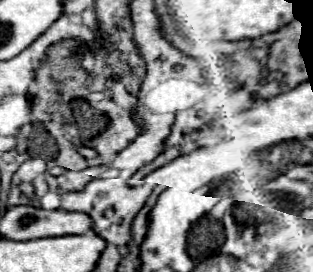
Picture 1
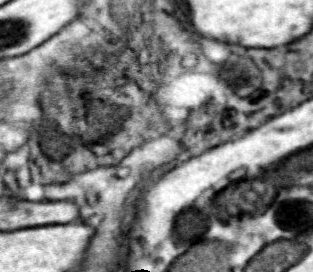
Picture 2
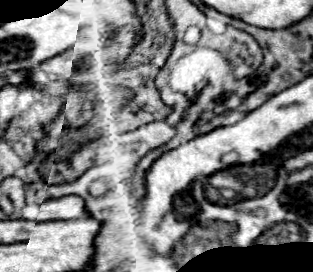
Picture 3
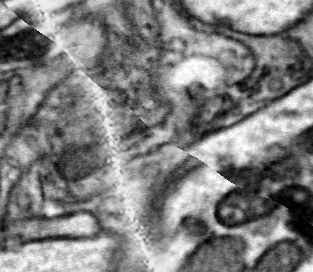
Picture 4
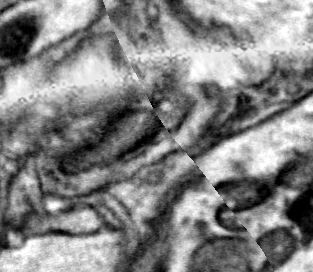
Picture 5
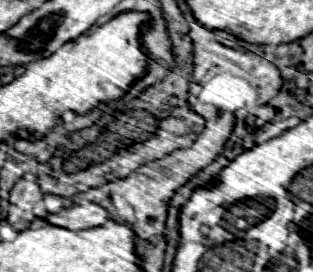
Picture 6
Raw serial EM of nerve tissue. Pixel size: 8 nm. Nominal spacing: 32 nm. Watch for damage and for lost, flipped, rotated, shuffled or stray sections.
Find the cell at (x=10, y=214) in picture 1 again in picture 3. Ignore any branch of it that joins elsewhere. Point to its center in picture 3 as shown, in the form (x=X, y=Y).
(x=1, y=231)

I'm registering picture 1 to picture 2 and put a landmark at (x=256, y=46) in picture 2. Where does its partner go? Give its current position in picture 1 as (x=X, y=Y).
(x=241, y=38)

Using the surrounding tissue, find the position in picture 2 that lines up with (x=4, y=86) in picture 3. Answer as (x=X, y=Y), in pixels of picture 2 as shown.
(x=0, y=72)

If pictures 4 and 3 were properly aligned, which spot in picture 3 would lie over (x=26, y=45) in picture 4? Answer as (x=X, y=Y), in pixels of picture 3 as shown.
(x=14, y=48)

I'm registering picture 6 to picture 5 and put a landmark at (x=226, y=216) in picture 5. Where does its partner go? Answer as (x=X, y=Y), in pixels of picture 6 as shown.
(x=229, y=217)

